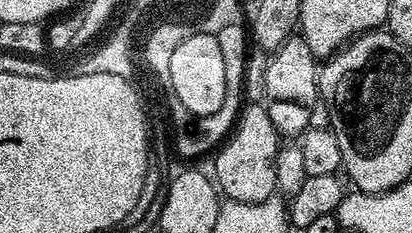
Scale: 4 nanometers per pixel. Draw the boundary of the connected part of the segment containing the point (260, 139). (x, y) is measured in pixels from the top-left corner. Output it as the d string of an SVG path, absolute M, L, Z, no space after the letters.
M245 103L240 109L239 116L236 117L236 123L225 139L222 147L215 153L216 176L215 183L219 191L229 200L238 202L250 202L251 204L264 204L271 198L272 192L277 191L276 175L274 166L276 165L276 150L282 143L281 137L276 131L274 122L270 122L270 114L263 103Z

